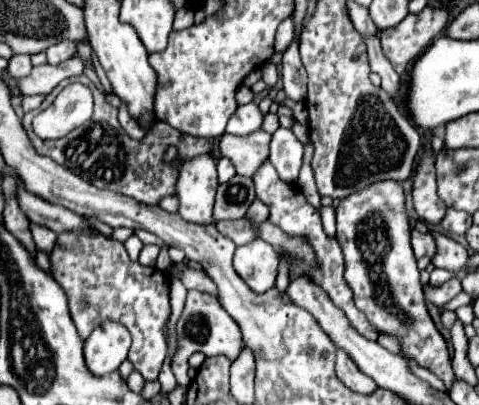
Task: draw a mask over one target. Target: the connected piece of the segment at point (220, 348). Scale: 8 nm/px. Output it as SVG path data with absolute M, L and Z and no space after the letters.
M189 290L187 292L185 310L183 310L181 320L177 322L177 334L179 334L179 350L173 356L171 368L173 368L173 374L175 374L177 384L181 388L189 388L192 382L188 374L188 360L193 352L203 352L205 356L225 354L233 362L241 354L241 350L245 346L243 338L241 338L241 330L233 322L233 318L221 308L221 304L213 296L209 296L209 294L198 290Z

